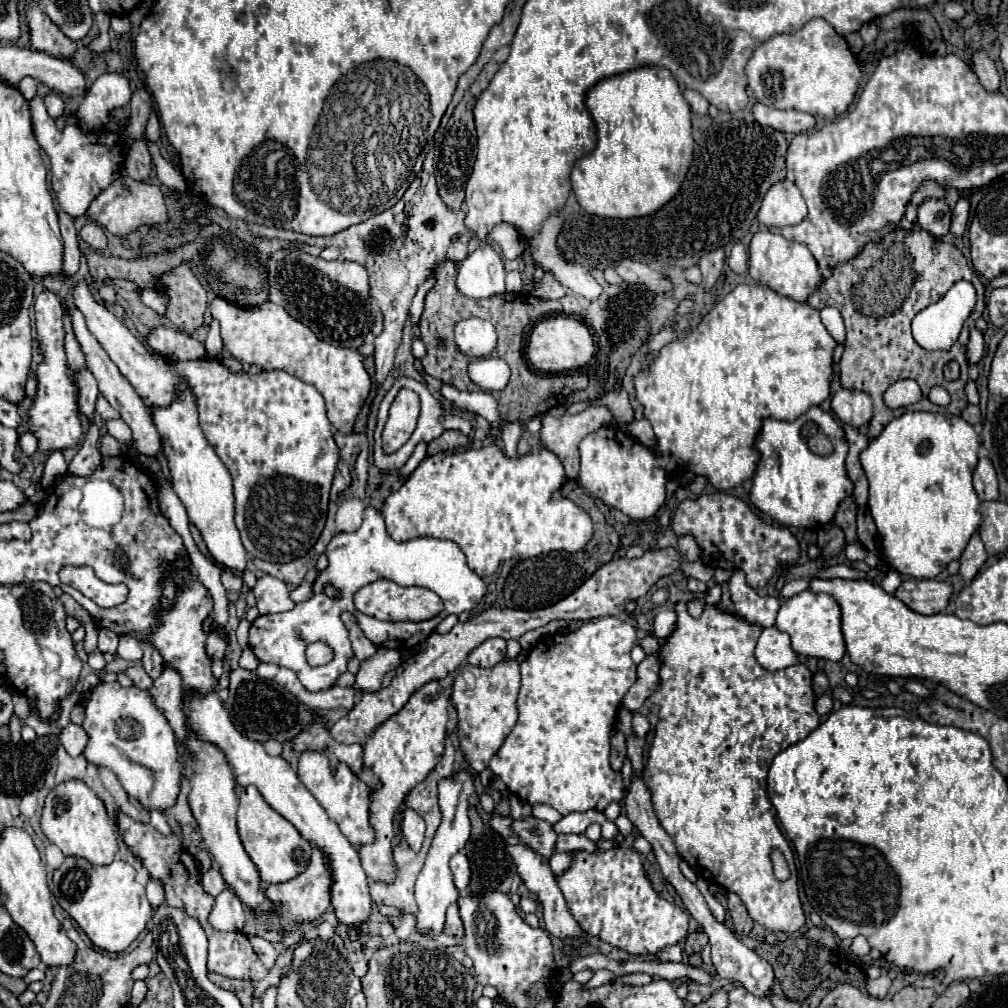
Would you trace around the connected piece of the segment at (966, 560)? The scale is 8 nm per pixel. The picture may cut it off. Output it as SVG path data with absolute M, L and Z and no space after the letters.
M974 534L974 536L970 538L970 542L968 542L962 558L960 558L960 576L962 576L966 582L970 582L970 580L978 574L978 570L984 566L986 558L988 558L988 556L986 556L984 544L982 544L980 536Z

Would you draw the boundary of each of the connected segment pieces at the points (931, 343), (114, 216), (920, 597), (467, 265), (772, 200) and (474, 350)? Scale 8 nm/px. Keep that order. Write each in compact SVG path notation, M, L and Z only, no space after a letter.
M956 282L948 292L946 296L936 302L936 304L930 304L928 308L920 310L916 314L916 318L912 320L912 334L914 334L914 340L922 346L922 348L932 348L932 350L948 350L960 330L962 330L962 324L966 322L966 318L970 316L970 312L974 310L976 306L976 290L970 282Z
M122 172L120 182L114 182L112 186L108 186L106 190L102 190L88 206L86 216L108 228L108 232L112 234L128 234L138 230L140 226L162 226L166 222L166 208L164 208L164 198L162 198L162 188L156 184L146 184L146 182L138 182L128 178Z
M908 578L900 584L896 590L896 596L916 610L918 614L938 614L942 612L952 596L952 584L950 582L938 582L938 580L914 580Z
M486 242L460 262L456 288L468 298L488 298L504 292L504 276L502 256Z
M776 182L764 196L762 208L758 212L758 220L770 230L780 230L784 226L796 226L806 218L806 202L800 190L788 182Z
M466 318L456 324L454 342L462 354L482 358L496 348L496 330L488 320Z

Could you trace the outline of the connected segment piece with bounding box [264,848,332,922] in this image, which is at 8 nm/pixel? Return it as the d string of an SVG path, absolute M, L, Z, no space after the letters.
M314 848L312 860L310 860L310 866L306 868L306 872L302 872L294 880L288 880L282 884L270 884L264 888L264 892L276 904L278 914L284 914L284 912L298 914L298 918L296 918L298 922L314 922L314 920L320 920L320 916L330 906L330 886L332 886L332 874L330 874L330 866L328 866L328 856L320 848Z

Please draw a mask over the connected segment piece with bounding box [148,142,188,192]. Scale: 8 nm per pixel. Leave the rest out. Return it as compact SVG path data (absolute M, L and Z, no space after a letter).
M148 142L148 146L150 146L150 154L152 154L152 158L154 158L154 164L156 164L156 174L158 174L160 184L162 184L164 188L168 188L168 190L186 192L188 186L186 186L184 176L182 176L180 172L176 172L176 168L174 168L168 160L164 160L164 158L160 156L158 144L156 144L156 142Z

